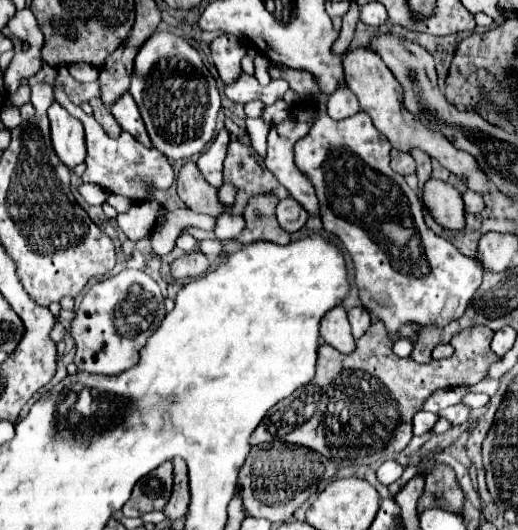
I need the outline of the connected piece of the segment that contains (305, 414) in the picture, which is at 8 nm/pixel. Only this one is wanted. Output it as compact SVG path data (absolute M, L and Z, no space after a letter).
M381 321L373 323L365 335L357 339L355 351L347 355L331 345L321 345L313 381L269 409L253 431L251 445L273 439L305 445L317 449L317 453L321 451L337 467L371 465L391 459L411 441L411 419L433 391L479 383L489 367L501 359L493 353L491 339L491 329L465 329L463 333L453 335L451 345L455 353L449 359L431 361L427 365L419 365L409 357L397 357L391 351L393 343L385 337Z

